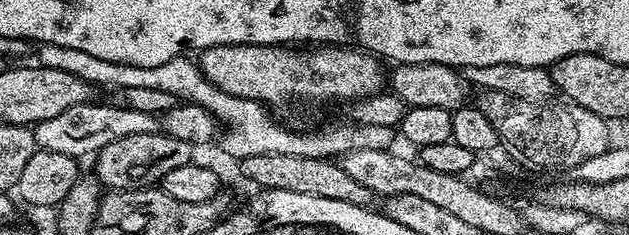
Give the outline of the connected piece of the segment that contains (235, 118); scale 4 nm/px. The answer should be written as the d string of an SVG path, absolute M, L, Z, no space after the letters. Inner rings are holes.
M39 45L39 65L53 67L57 71L69 71L69 75L77 75L91 82L92 86L119 85L120 90L129 87L157 87L157 91L169 91L180 102L203 107L215 116L216 122L231 125L231 137L223 141L223 149L234 159L242 159L249 155L301 155L301 159L342 158L344 153L361 151L385 151L394 146L397 133L389 127L369 127L368 125L331 125L328 129L311 129L302 133L299 129L290 129L282 125L275 117L270 117L268 108L253 99L241 99L237 95L229 95L229 91L221 91L209 79L205 79L198 64L191 61L190 56L180 55L169 59L169 63L161 63L157 67L133 67L109 63L105 59L97 59L97 55L89 55L85 51L77 51L73 47L57 47L56 45Z

